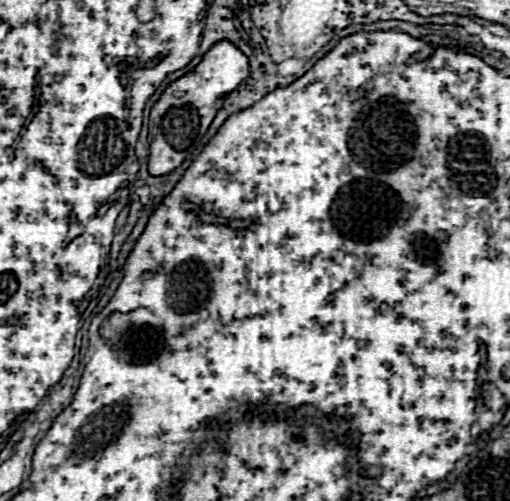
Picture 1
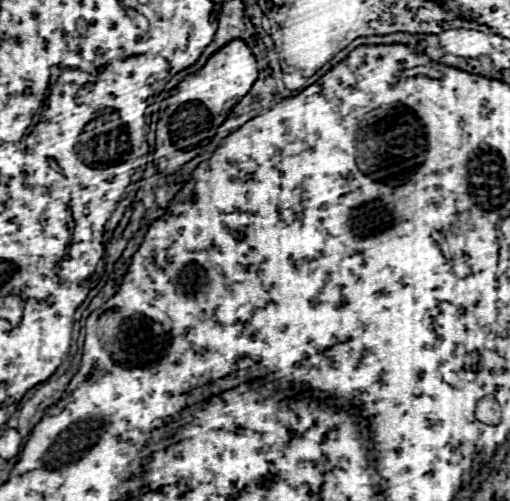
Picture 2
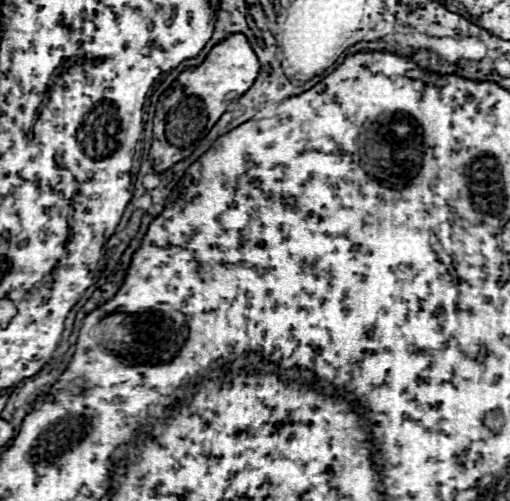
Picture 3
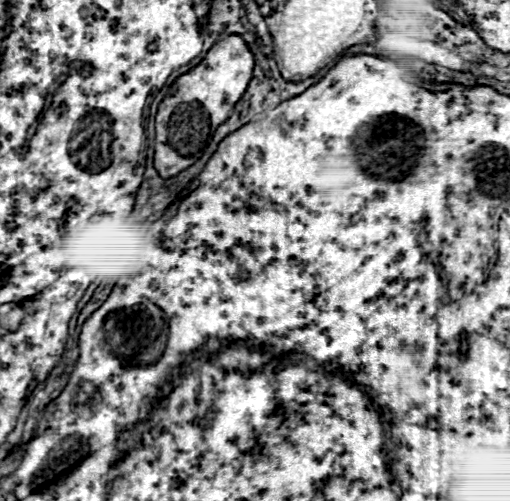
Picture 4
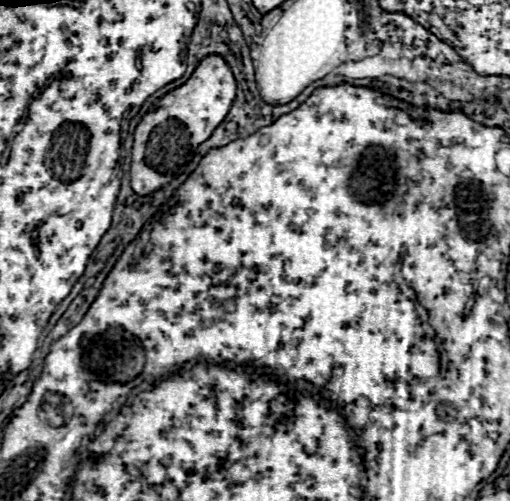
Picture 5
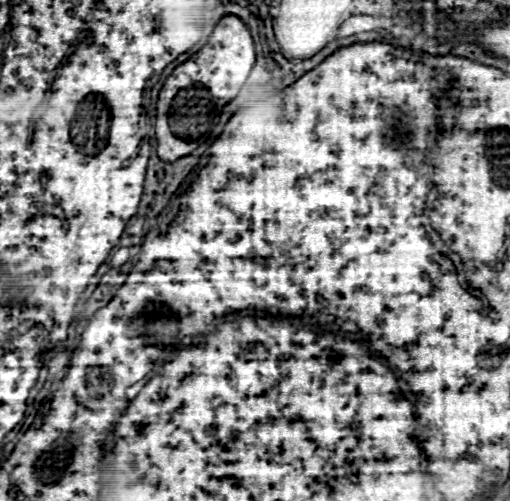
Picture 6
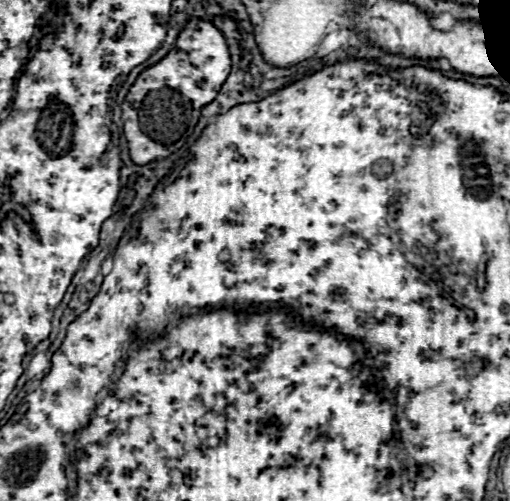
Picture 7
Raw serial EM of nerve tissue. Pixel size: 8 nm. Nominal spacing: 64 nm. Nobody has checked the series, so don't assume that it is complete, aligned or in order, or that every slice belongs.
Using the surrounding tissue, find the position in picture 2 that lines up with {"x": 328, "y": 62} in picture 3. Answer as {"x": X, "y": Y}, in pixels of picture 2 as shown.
{"x": 326, "y": 62}

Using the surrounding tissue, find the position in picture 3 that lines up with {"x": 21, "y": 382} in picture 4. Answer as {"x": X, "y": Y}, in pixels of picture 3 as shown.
{"x": 8, "y": 373}

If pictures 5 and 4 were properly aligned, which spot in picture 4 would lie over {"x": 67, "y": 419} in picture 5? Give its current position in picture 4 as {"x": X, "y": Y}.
{"x": 99, "y": 409}

